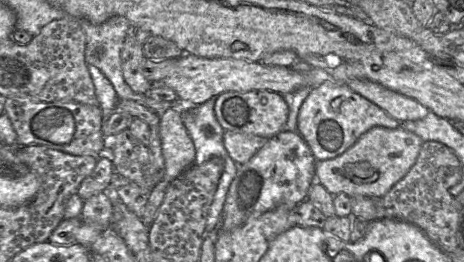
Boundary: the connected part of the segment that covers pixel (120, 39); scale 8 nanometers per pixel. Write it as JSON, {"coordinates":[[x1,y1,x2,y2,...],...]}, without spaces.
{"coordinates":[[113,16,102,24,94,25,85,19,78,19,81,28,86,37,85,61,87,65,93,65,98,68,103,75,110,81,116,91,119,100,132,100,147,107,148,109,161,114,169,108,178,108,180,110,180,100,174,102,156,101,149,94,135,93,124,81,122,64,121,64,121,49,128,34,128,29,131,24,128,20,121,16]]}

